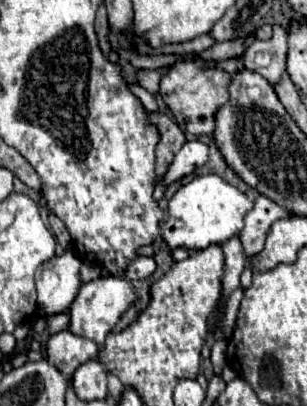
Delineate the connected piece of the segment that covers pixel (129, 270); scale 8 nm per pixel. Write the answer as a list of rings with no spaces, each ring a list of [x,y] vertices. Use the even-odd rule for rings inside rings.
[[[136,256],[134,260],[130,260],[130,264],[124,270],[124,276],[128,280],[142,280],[148,278],[152,272],[156,270],[156,262],[152,258],[144,258],[144,256]]]

